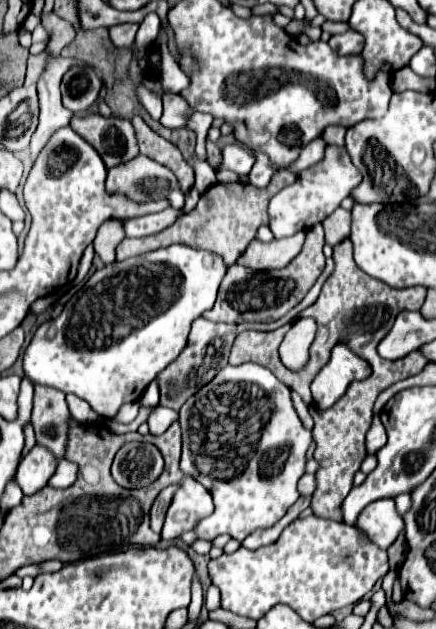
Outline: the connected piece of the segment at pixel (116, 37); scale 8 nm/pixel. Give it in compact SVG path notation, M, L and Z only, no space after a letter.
M118 24L109 28L109 38L115 48L129 48L135 42L138 24Z

